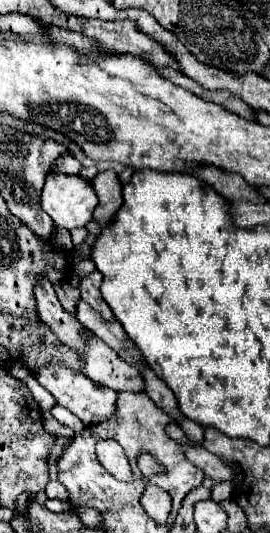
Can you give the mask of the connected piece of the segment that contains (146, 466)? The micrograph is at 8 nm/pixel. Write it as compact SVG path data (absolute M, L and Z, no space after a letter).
M142 452L138 456L138 468L140 468L144 478L150 478L154 474L164 474L164 466L152 454L148 454L148 452Z

